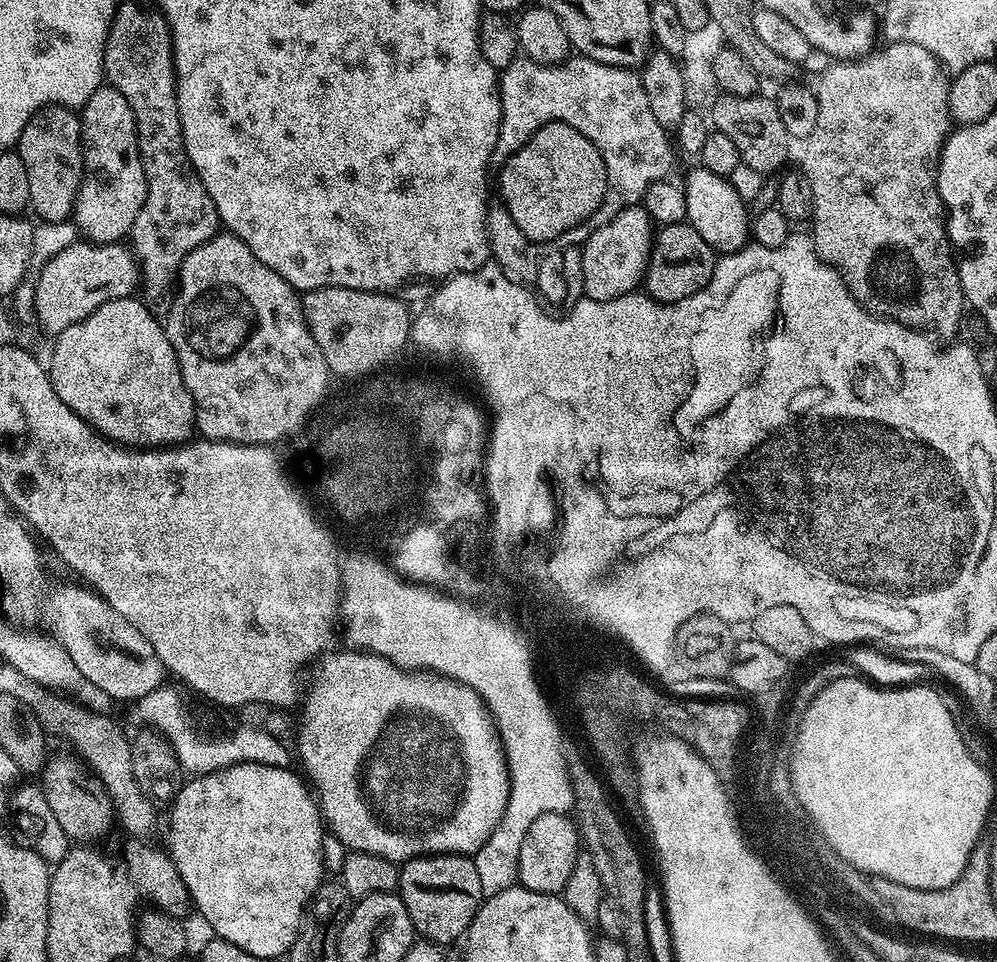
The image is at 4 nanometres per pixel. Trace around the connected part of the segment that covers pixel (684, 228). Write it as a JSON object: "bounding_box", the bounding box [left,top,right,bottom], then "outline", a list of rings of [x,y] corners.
{"bounding_box":[642,224,717,304],"outline":[[[665,224],[655,233],[652,241],[648,269],[645,270],[642,281],[643,291],[660,304],[676,304],[682,298],[690,298],[690,294],[702,290],[710,282],[717,259],[717,252],[691,224]]]}

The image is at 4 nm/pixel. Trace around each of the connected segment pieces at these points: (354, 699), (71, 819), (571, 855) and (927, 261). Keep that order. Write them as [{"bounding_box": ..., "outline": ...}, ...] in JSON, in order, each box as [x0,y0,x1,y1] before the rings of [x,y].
[{"bounding_box":[296,651,508,862],"outline":[[[329,651],[319,657],[320,669],[313,674],[312,685],[309,688],[307,685],[306,695],[302,700],[304,725],[296,736],[296,748],[300,751],[300,760],[304,763],[305,770],[308,771],[307,779],[314,789],[314,796],[327,831],[337,836],[344,843],[345,849],[374,854],[378,858],[386,858],[393,862],[413,860],[415,856],[475,854],[490,838],[508,805],[508,764],[504,761],[504,749],[500,747],[500,738],[492,717],[484,707],[480,695],[456,680],[423,670],[400,668],[386,658],[375,656],[373,652],[336,651]]]},{"bounding_box":[42,755,114,842],"outline":[[[49,755],[42,769],[42,789],[50,810],[72,842],[96,842],[114,824],[113,803],[100,781],[75,755]]]},{"bounding_box":[516,813,582,894],"outline":[[[565,813],[542,814],[538,818],[534,818],[534,826],[530,826],[530,830],[526,830],[526,838],[522,838],[522,846],[518,850],[516,878],[519,887],[549,894],[563,893],[566,881],[570,878],[570,870],[574,868],[576,857],[581,855],[581,852],[582,841],[577,825]]]},{"bounding_box":[799,42,966,337],"outline":[[[888,42],[860,60],[841,60],[829,65],[821,74],[820,81],[814,84],[818,102],[818,122],[814,122],[814,130],[803,141],[804,157],[799,164],[810,182],[810,190],[814,190],[810,235],[816,252],[831,268],[840,271],[840,277],[844,279],[856,301],[869,312],[886,316],[889,320],[897,320],[900,324],[912,328],[927,330],[937,337],[952,336],[960,328],[960,319],[963,318],[964,312],[966,313],[966,301],[960,285],[958,260],[948,239],[946,209],[936,189],[936,165],[940,162],[940,150],[950,131],[948,115],[950,77],[938,62],[938,58],[934,58],[934,54],[926,50],[926,46],[918,46],[914,42]]]}]

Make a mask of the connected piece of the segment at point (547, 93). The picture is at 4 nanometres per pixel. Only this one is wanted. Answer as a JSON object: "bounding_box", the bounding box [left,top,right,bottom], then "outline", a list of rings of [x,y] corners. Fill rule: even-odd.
{"bounding_box":[495,55,676,249],"outline":[[[573,55],[562,64],[539,64],[527,58],[517,58],[509,68],[499,73],[500,133],[495,155],[513,156],[543,124],[561,120],[574,130],[586,134],[606,162],[608,189],[602,206],[576,228],[561,234],[554,241],[557,249],[583,245],[606,222],[623,210],[641,203],[650,186],[669,179],[676,156],[668,141],[669,129],[654,118],[641,77],[631,68],[619,68],[591,60],[589,56]]]}

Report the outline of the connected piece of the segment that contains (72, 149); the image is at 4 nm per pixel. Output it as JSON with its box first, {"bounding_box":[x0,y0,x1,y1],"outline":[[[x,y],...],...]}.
{"bounding_box":[18,106,84,223],"outline":[[[59,106],[43,108],[38,116],[24,127],[27,138],[21,139],[18,151],[22,162],[28,164],[31,207],[36,208],[41,221],[62,223],[73,215],[80,182],[84,178],[82,120],[73,109]]]}

